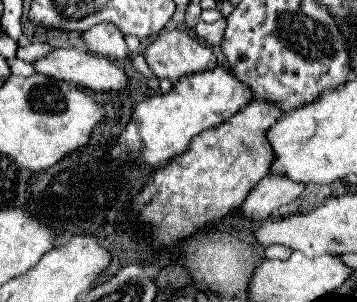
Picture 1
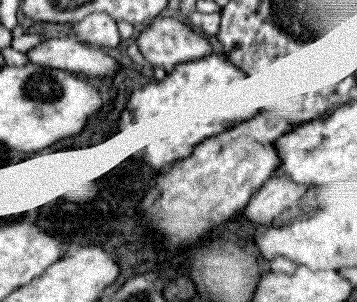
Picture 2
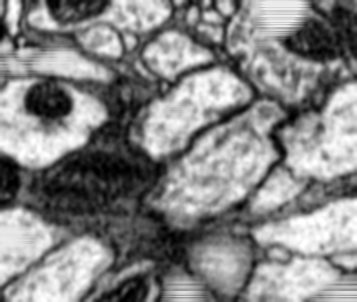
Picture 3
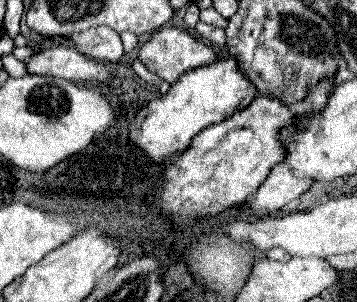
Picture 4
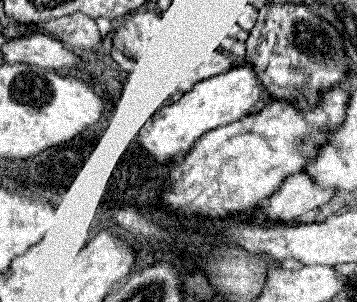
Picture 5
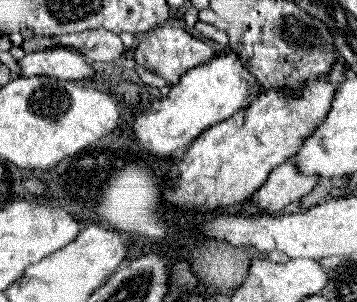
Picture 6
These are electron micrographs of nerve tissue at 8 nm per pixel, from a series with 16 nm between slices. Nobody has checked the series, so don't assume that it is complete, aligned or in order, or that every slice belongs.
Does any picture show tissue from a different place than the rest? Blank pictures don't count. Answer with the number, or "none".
none

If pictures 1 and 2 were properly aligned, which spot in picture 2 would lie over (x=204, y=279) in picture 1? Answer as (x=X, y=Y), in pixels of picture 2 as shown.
(x=209, y=290)

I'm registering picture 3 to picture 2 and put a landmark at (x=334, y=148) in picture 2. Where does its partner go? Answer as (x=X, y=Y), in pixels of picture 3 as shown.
(x=330, y=139)

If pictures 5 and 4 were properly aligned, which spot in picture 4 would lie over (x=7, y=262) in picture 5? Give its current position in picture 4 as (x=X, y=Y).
(x=21, y=270)

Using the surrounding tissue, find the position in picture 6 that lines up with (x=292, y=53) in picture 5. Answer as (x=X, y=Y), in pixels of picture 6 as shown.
(x=279, y=46)

